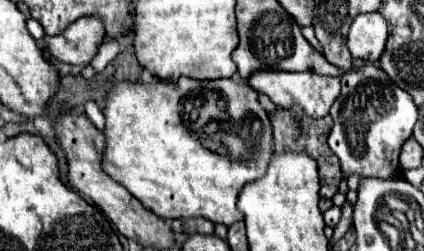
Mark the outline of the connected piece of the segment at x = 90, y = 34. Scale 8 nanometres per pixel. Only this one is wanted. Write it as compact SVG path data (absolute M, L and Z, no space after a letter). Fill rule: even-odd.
M80 17L66 31L54 37L44 37L50 53L62 61L72 65L88 65L92 57L98 53L98 47L104 43L106 29L98 17Z

